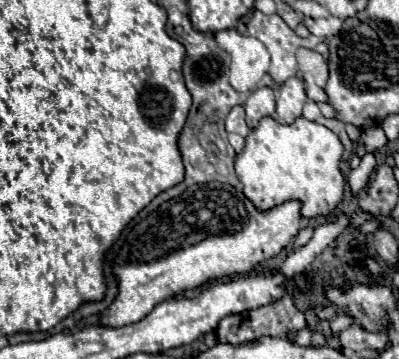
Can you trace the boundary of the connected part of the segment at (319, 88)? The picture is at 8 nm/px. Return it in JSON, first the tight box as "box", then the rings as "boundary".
{"box":[296,48,328,102],"boundary":[[[300,48],[296,52],[298,70],[302,74],[302,80],[306,82],[306,94],[314,102],[328,102],[328,94],[324,92],[324,84],[328,80],[328,64],[326,60],[308,48]]]}

